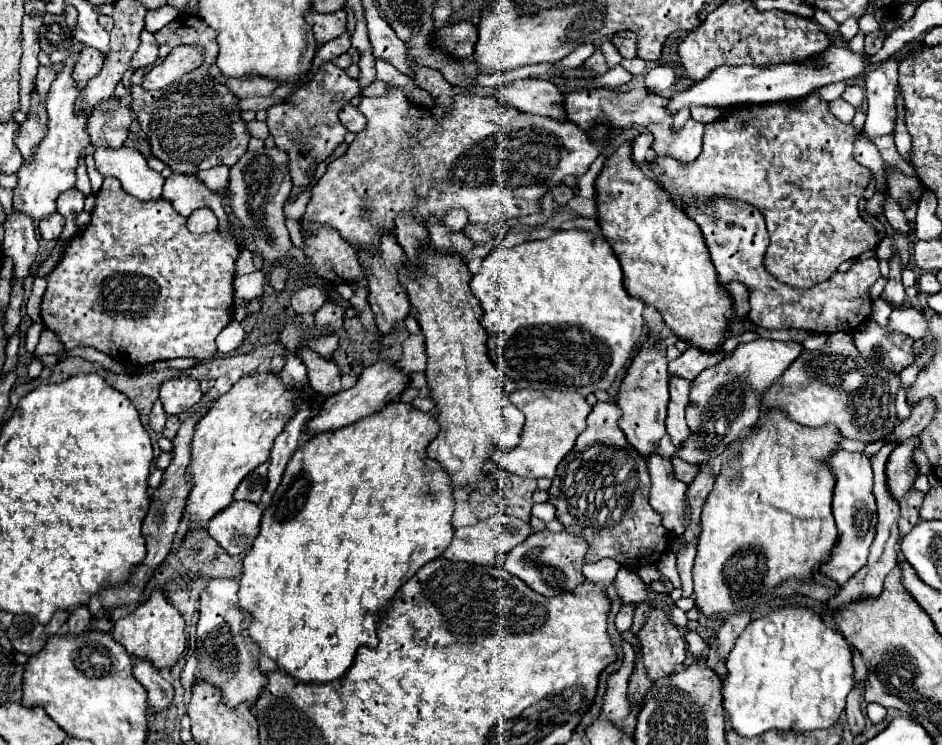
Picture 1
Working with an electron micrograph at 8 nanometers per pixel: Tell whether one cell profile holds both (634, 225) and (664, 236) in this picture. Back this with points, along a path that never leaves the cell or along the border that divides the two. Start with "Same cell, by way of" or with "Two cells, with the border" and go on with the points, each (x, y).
Same cell, by way of (651, 227)

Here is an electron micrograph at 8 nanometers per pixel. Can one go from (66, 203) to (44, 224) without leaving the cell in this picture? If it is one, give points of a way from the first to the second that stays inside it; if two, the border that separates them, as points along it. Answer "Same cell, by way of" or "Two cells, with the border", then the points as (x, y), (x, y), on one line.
Two cells, with the border (56, 212), (59, 212), (65, 218), (65, 226), (63, 227), (63, 231), (61, 231), (60, 238)

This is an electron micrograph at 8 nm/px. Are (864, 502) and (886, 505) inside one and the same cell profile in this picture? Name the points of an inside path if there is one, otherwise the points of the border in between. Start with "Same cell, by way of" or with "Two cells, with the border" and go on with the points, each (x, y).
Two cells, with the border (866, 558), (869, 556), (869, 549), (871, 548), (871, 543), (873, 543), (878, 523), (876, 499), (873, 495), (874, 475), (870, 458)

